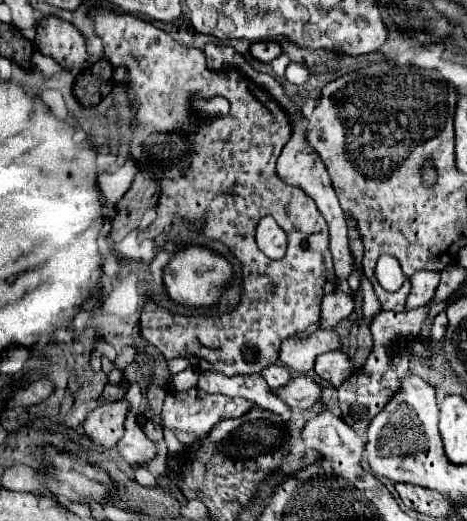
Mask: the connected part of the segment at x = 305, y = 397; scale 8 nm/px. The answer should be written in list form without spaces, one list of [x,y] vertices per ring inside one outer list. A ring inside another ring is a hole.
[[[307,375],[291,379],[291,383],[287,383],[285,387],[271,389],[271,391],[279,399],[283,399],[283,403],[287,403],[291,409],[303,409],[305,411],[319,399],[319,385]]]

